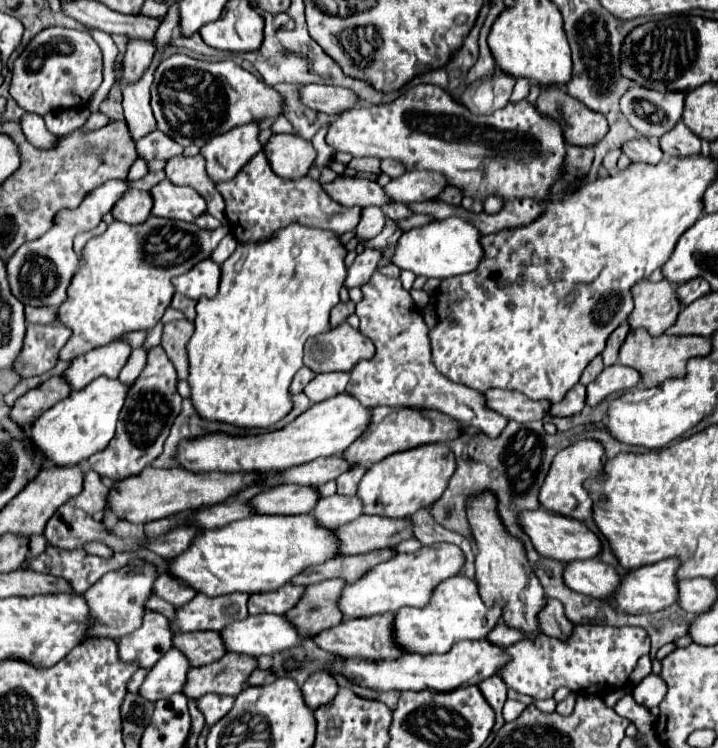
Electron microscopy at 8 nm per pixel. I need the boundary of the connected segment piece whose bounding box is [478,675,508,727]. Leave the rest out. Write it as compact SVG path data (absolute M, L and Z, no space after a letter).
M492 675L490 679L484 679L478 689L482 691L484 699L490 703L490 707L500 715L500 727L504 725L504 719L502 719L502 705L506 701L506 683L500 679L500 675Z

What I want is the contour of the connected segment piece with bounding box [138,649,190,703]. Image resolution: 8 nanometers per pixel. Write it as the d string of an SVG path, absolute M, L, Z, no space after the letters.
M168 651L146 675L138 695L150 703L156 703L168 695L180 693L186 683L186 673L190 669L188 659L178 651Z

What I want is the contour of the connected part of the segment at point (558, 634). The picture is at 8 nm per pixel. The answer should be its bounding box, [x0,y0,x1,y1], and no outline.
[540,599,574,641]

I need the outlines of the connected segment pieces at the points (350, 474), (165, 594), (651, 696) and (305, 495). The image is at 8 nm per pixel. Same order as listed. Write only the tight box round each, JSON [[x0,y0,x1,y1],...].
[[336,465,366,495],[152,573,196,607],[632,675,666,709],[248,483,318,515]]

